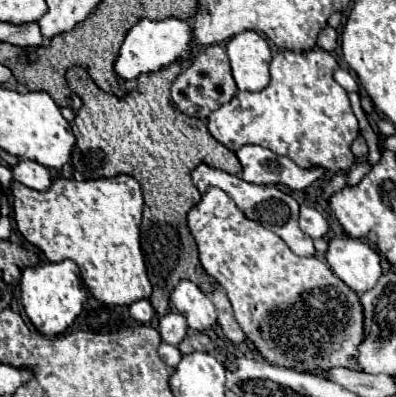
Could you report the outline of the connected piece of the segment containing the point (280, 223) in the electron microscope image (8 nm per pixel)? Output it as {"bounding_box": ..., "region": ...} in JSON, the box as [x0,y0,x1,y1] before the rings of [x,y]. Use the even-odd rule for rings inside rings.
{"bounding_box":[192,165,316,257],"region":[[[208,165],[196,167],[196,169],[192,171],[192,181],[194,181],[194,185],[198,187],[200,193],[204,193],[208,185],[214,185],[214,187],[220,187],[222,191],[226,191],[226,193],[234,199],[234,203],[238,205],[238,209],[240,209],[246,217],[258,221],[260,225],[264,225],[266,229],[270,229],[270,231],[274,231],[278,237],[282,237],[282,241],[284,241],[296,255],[312,257],[312,255],[316,253],[312,239],[298,227],[298,203],[296,203],[290,195],[286,195],[284,191],[276,189],[274,185],[252,185],[252,183],[242,181],[242,179],[236,177],[236,175],[230,175],[230,173],[226,173],[226,171],[220,171],[220,169],[214,169],[214,167],[208,167]]]}

